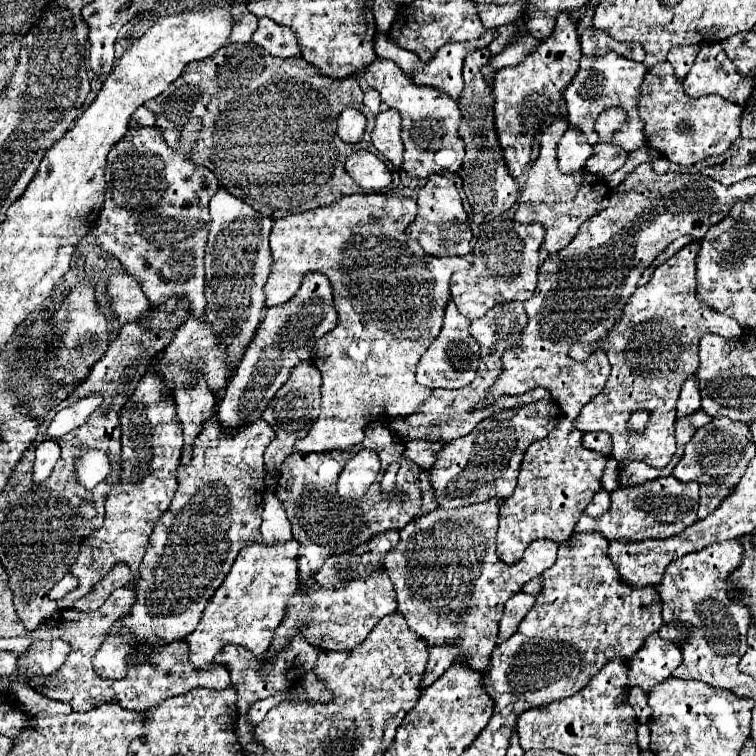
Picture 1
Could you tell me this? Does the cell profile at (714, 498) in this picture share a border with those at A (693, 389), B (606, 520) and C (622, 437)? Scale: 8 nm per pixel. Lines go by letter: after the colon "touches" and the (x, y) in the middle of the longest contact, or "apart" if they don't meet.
A: apart
B: touches (698, 502)
C: apart

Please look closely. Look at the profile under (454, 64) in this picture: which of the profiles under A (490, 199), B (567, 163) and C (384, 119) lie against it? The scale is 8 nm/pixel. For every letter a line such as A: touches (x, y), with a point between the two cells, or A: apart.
A: touches (462, 69)
B: apart
C: apart

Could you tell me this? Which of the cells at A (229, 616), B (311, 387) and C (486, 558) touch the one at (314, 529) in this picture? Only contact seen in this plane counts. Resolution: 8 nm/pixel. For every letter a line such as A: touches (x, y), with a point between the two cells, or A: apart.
A: touches (298, 553)
B: touches (279, 469)
C: touches (410, 521)

